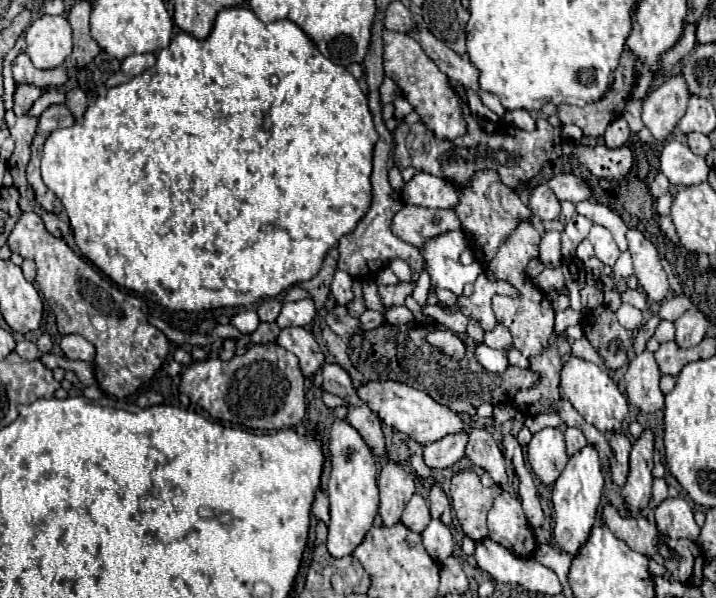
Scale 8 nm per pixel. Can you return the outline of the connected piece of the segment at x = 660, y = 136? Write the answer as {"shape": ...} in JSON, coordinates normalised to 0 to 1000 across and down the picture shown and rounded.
{"shape":[[[953,124],[933,130],[899,164],[897,204],[911,221],[916,237],[925,241],[939,224],[941,211],[958,187],[961,167],[964,154]]]}

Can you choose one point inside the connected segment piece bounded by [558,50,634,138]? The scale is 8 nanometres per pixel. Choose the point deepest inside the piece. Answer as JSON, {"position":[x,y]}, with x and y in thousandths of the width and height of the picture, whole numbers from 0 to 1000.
{"position":[827,199]}

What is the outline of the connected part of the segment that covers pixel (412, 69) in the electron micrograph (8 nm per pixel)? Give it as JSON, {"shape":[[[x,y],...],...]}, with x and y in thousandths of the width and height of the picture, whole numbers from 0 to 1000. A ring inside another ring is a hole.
{"shape":[[[536,47],[534,64],[536,64],[536,90],[534,90],[536,124],[556,140],[561,161],[587,191],[587,201],[595,207],[595,214],[603,217],[617,234],[634,234],[640,227],[648,227],[651,201],[645,191],[642,167],[626,137],[626,127],[612,117],[612,110],[595,94],[589,77],[570,57],[545,54]]]}

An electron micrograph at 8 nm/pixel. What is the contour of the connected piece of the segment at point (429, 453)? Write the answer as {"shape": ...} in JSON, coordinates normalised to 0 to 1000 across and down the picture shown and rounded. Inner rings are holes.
{"shape":[[[626,726],[617,736],[592,746],[592,773],[601,783],[626,783],[637,776],[648,763],[648,749],[654,742],[654,726]]]}

